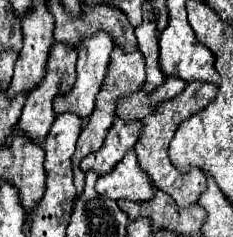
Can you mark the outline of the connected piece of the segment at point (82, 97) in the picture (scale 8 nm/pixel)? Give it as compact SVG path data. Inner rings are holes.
M100 31L96 33L94 37L88 37L80 47L78 47L78 63L76 63L76 75L78 75L78 81L76 85L72 87L70 93L66 95L60 95L56 97L54 101L54 111L60 115L60 113L74 113L82 119L82 127L88 123L92 111L94 111L94 105L96 105L96 95L100 93L102 85L104 85L104 79L106 79L106 71L108 71L108 61L110 61L110 53L114 49L114 43L112 39L108 37L106 31Z

